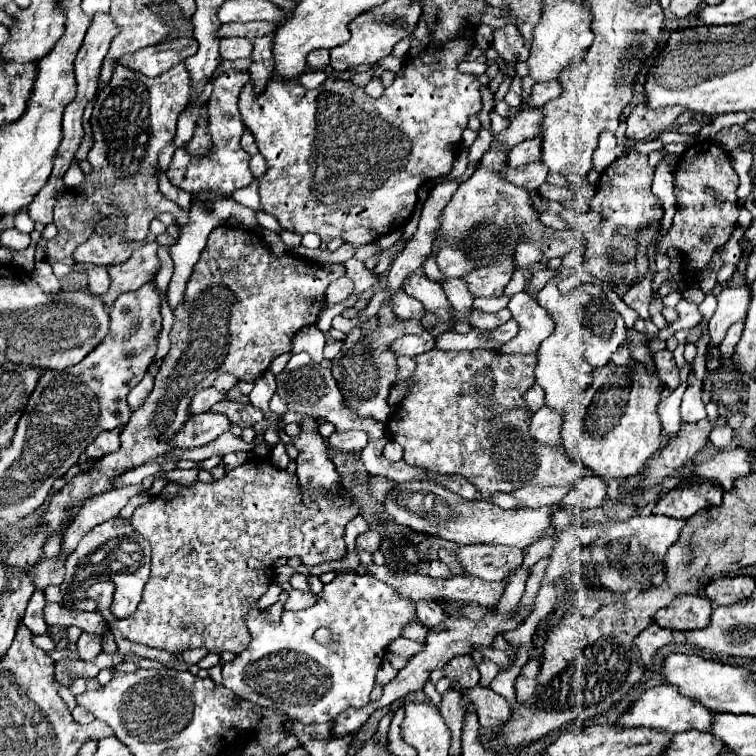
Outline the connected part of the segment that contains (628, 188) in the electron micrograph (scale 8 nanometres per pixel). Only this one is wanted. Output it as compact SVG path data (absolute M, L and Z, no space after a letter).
M630 150L626 154L622 154L620 158L616 158L600 176L598 180L598 188L594 198L588 202L588 212L578 212L578 210L568 210L564 208L558 216L562 222L566 222L572 230L578 230L584 236L584 262L582 262L582 270L588 272L592 278L604 282L604 284L628 284L632 286L634 282L638 282L640 274L636 272L636 232L640 232L640 228L648 228L648 224L660 224L662 222L663 209L660 200L652 194L650 186L652 186L652 166L648 164L648 156Z

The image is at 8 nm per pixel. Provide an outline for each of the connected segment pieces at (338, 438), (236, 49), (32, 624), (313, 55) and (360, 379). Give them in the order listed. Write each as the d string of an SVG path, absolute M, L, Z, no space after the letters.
M336 430L328 438L328 446L334 452L360 452L368 444L368 435L359 430L340 431Z
M224 38L220 40L220 56L222 60L246 58L252 54L252 44L248 38Z
M36 590L30 598L26 614L24 614L24 624L28 624L28 628L34 634L48 634L48 624L44 620L44 606L46 606L44 590Z
M314 50L308 54L308 68L310 70L324 70L330 64L328 50Z
M400 320L396 326L390 328L380 326L378 330L364 330L364 328L350 330L348 338L344 340L342 352L338 354L336 360L332 360L334 362L332 374L338 380L338 388L346 396L348 406L358 416L371 417L382 422L388 421L392 408L388 406L386 398L396 378L396 356L388 350L388 346L392 340L396 340L402 334L420 334L420 332L424 332L422 324L408 320Z

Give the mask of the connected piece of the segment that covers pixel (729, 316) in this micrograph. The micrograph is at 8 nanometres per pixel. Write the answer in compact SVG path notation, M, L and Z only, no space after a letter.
M746 270L742 272L742 282L744 284L730 284L724 282L722 292L716 296L718 300L718 308L710 320L710 346L718 346L724 336L726 330L744 320L746 312L748 312L748 300L750 300L750 286L746 284Z

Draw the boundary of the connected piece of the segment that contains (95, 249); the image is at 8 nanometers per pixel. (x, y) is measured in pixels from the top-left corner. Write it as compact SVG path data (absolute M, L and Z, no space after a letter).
M114 232L112 236L96 234L88 242L76 248L74 260L96 266L114 266L126 262L134 250L136 250L136 242L124 242L120 232Z

